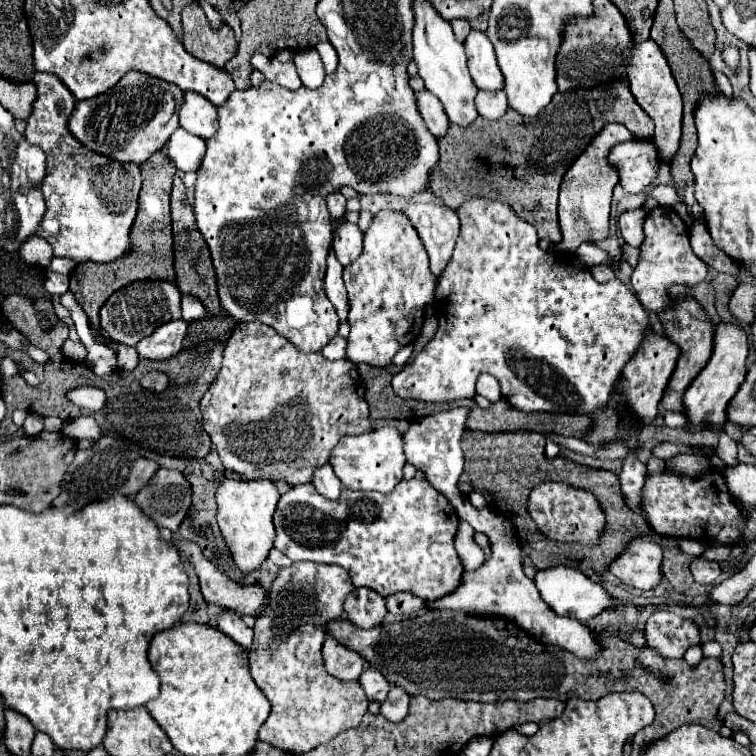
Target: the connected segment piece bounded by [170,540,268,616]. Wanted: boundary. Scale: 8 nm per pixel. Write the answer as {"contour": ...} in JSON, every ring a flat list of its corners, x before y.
{"contour":[[170,540,170,542,176,546,176,550,178,550,180,554,184,554,184,558,192,564,194,572,198,574,200,592,202,592,202,596,204,596,206,602,212,602,212,604,216,604,216,606,220,606,220,608,226,608,226,610,234,610,234,612,238,612,240,616,244,616,244,614,258,616,258,614,262,612,264,604,268,602,268,592,266,592,262,586,258,586,258,584,240,586,240,584,232,582,224,572,220,572,210,560,204,558,202,548,200,548,196,542,192,542,192,540]]}

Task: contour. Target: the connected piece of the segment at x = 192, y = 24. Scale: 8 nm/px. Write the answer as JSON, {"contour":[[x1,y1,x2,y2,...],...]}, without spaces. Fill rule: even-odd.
{"contour":[[198,2,184,6,182,30,182,44,194,58,214,64,216,68,224,68,224,64,234,56,234,30,230,26,222,26,218,32,210,30]]}

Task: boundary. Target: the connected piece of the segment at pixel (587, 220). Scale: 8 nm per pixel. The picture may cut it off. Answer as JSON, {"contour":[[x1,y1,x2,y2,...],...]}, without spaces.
{"contour":[[608,124,578,156,578,160,568,168,560,186,558,200,558,224,562,232,562,242,556,244,556,250,574,252,582,242,600,242,608,236,608,214,612,188,616,186,616,170,608,166,608,150,620,142,628,142,634,136,620,124]]}

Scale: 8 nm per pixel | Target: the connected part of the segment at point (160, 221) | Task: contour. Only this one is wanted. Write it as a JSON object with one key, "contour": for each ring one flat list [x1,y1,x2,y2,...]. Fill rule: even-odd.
{"contour":[[158,150,140,164,142,170,142,192,140,192,140,208,136,222,132,226,130,238,136,248,134,254,122,256,114,262,94,264,84,262,78,264,76,270,70,274,70,288,76,294,76,300,88,314,90,326,100,328,98,324,98,310,108,300,110,294,120,290,126,284,132,284,136,280,168,280,174,282,174,250,172,250,172,228,170,228,170,190,172,190,172,178,176,176,176,166,172,160,168,160,164,150]]}

